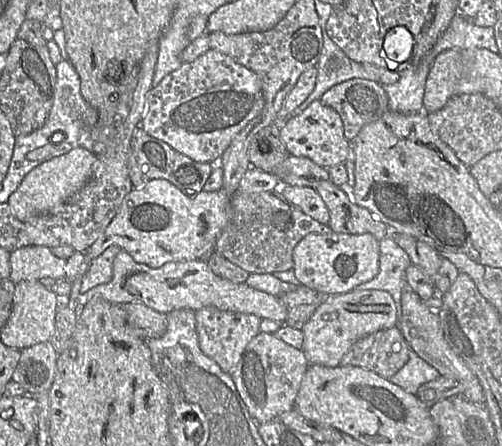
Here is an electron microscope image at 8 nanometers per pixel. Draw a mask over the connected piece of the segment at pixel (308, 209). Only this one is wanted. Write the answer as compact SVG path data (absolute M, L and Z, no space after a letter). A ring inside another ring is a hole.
M284 185L280 187L280 193L311 218L328 224L328 208L315 188Z

